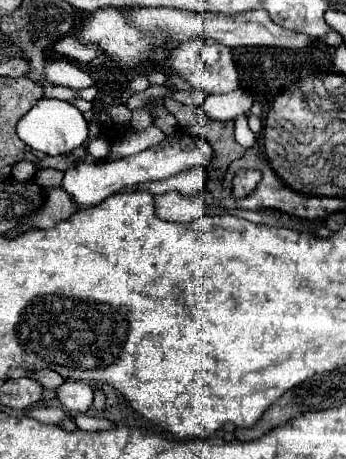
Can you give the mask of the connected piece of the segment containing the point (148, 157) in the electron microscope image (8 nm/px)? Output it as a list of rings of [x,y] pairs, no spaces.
[[[173,134],[167,136],[161,144],[147,148],[135,156],[127,156],[127,158],[119,158],[113,162],[99,162],[99,164],[87,164],[87,162],[73,162],[63,176],[63,188],[75,198],[75,202],[79,204],[79,208],[87,208],[87,206],[95,206],[99,202],[103,202],[107,196],[127,188],[127,186],[135,186],[141,182],[153,182],[153,180],[163,180],[169,176],[175,176],[177,172],[195,168],[195,166],[203,166],[207,168],[213,160],[213,148],[199,140],[199,138],[191,138],[191,136],[183,136],[183,134]]]

